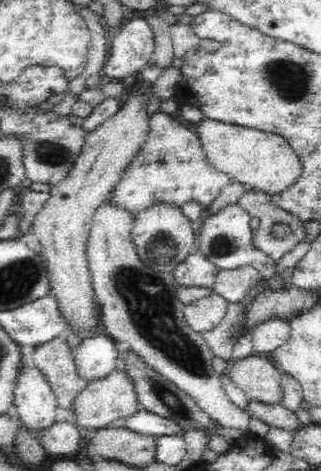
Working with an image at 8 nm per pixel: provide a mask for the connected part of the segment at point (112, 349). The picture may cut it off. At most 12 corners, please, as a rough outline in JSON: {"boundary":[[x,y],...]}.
{"boundary":[[92,334],[74,351],[81,377],[107,376],[119,351],[105,334]]}

